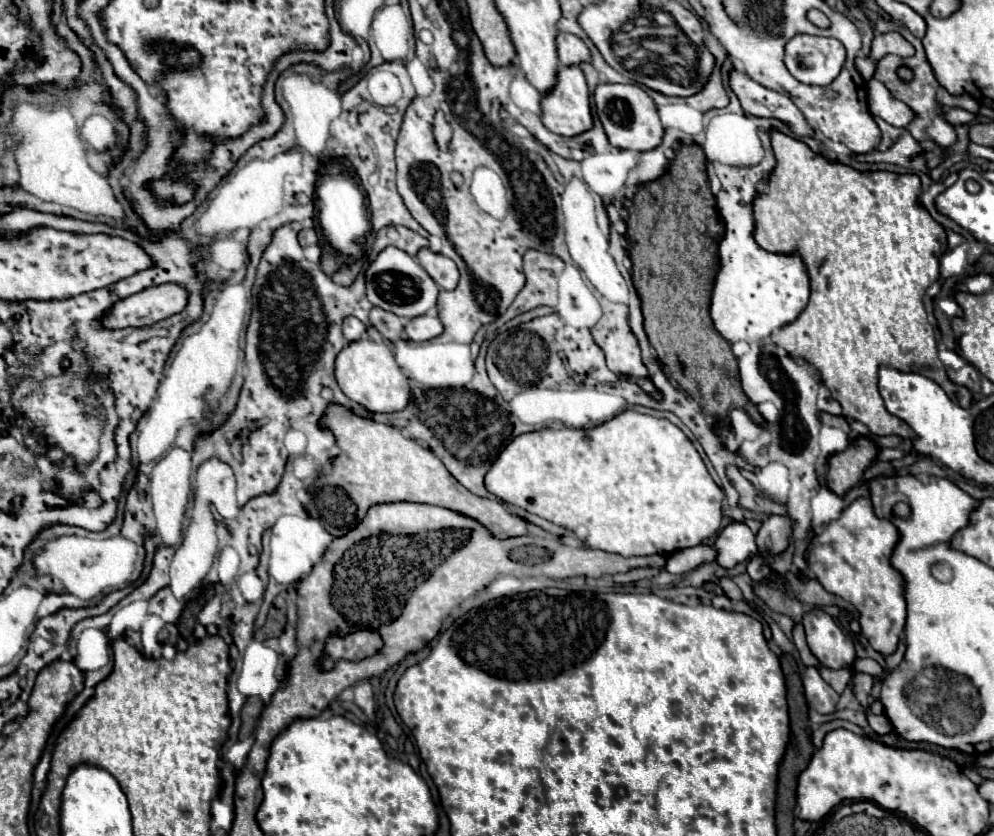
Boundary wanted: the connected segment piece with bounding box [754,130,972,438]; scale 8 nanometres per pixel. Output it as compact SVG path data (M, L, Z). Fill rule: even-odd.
M772 130L770 132L772 136L772 146L774 146L774 156L776 156L776 168L768 180L768 194L760 194L756 200L754 200L754 218L756 218L756 230L754 230L754 238L758 242L758 246L762 246L764 250L768 252L774 252L774 254L800 254L806 270L808 270L808 276L810 276L810 302L808 306L804 308L804 312L788 326L784 326L782 330L776 330L772 334L772 340L784 348L788 352L788 356L792 358L800 358L804 360L806 364L812 364L818 374L820 374L820 380L826 388L834 390L830 392L834 400L840 402L842 406L842 414L846 418L854 418L862 424L868 426L868 430L876 436L890 436L890 434L896 434L900 438L914 438L914 432L910 430L910 426L906 426L906 422L902 422L900 418L896 418L894 414L890 414L882 402L882 396L878 392L878 366L910 366L910 370L914 372L922 372L926 374L928 378L934 378L938 382L938 386L942 386L942 390L950 396L950 400L962 408L968 408L972 404L972 392L966 390L964 386L954 386L948 376L946 376L946 370L944 366L940 364L938 360L938 348L936 348L936 334L934 334L934 328L932 324L928 322L928 316L926 316L926 310L924 310L924 292L930 284L938 282L940 278L940 256L948 250L948 244L946 244L946 232L944 228L918 204L918 194L920 194L920 178L914 176L914 174L904 174L900 180L896 174L892 172L858 172L854 168L848 168L844 164L832 164L828 162L826 158L822 158L820 154L814 154L804 142L796 140L796 138L790 138L778 130Z

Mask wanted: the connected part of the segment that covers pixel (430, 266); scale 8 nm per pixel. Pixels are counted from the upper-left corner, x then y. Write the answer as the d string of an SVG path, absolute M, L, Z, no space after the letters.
M422 248L416 258L418 258L420 266L430 274L430 278L440 288L444 288L444 290L454 290L456 288L460 274L458 274L456 264L450 258L442 256L442 254L436 254L430 248Z

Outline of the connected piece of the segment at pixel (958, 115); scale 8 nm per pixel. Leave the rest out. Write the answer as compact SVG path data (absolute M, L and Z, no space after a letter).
M950 108L950 110L946 110L944 118L946 118L948 122L954 122L954 126L960 126L960 124L972 122L972 120L974 120L974 114L970 114L970 112L962 110L962 108Z

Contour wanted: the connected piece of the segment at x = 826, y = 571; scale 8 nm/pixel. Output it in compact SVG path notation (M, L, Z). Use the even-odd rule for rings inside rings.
M860 496L842 510L840 518L822 526L806 554L808 568L816 580L828 592L844 598L860 612L862 634L882 656L894 654L906 626L904 578L890 564L890 556L898 540L898 528L890 520L878 518L870 498Z

